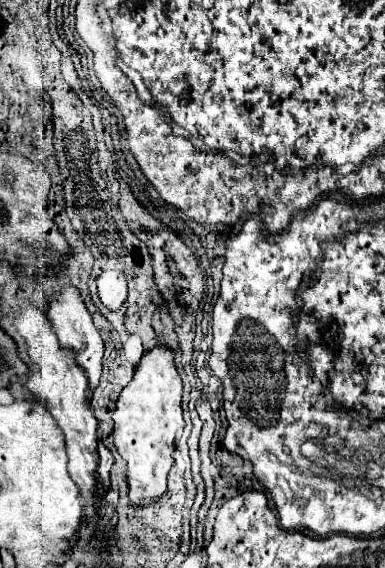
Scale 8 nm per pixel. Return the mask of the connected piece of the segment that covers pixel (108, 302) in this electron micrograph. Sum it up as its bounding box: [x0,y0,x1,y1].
[97,271,127,311]

